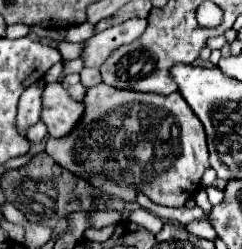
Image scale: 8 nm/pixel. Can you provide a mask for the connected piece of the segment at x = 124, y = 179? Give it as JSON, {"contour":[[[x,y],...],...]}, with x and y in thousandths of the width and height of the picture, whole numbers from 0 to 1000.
{"contour":[[[455,341],[372,349],[347,398],[355,454],[314,518],[256,558],[198,558],[190,622],[207,622],[248,671],[298,687],[306,703],[355,719],[388,751],[430,759],[455,783],[479,783],[512,807],[562,807],[570,775],[595,775],[620,807],[686,831],[752,831],[777,799],[826,759],[826,719],[860,663],[860,590],[851,534],[826,478],[785,446],[752,382],[636,382],[471,357]]]}

